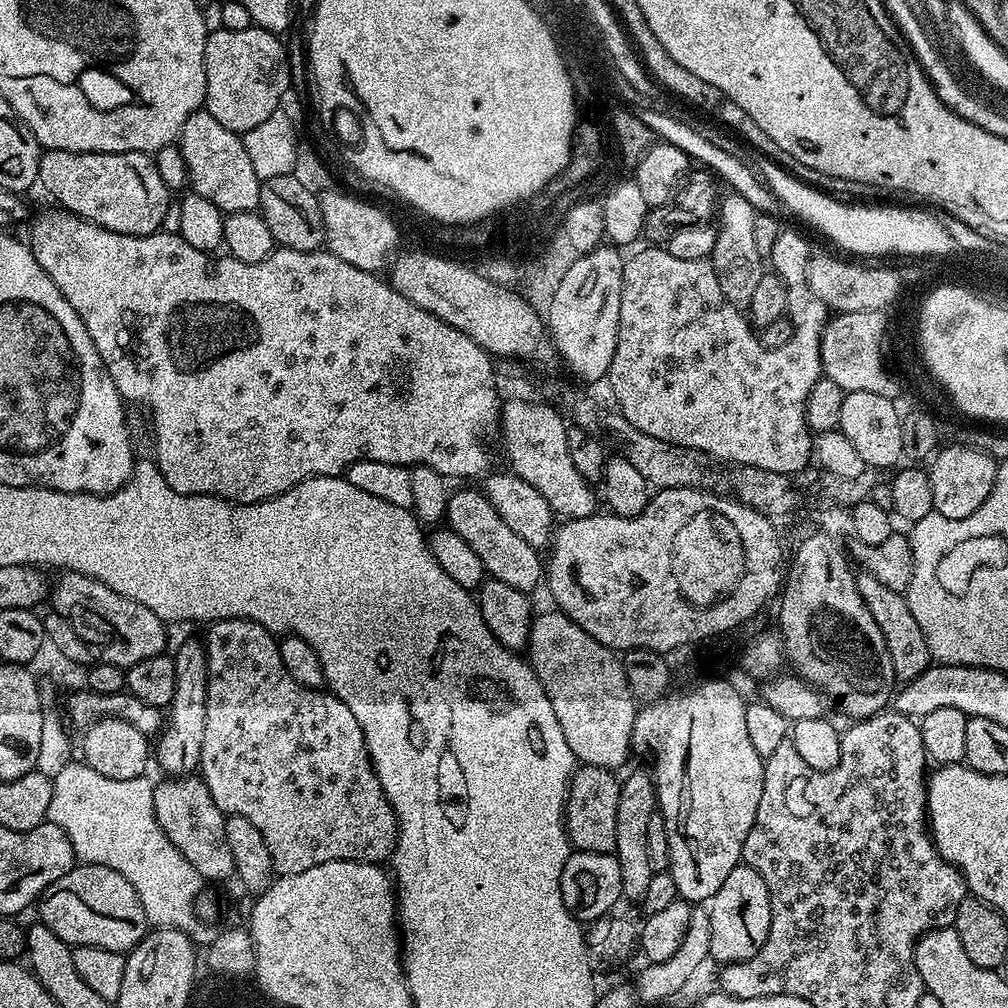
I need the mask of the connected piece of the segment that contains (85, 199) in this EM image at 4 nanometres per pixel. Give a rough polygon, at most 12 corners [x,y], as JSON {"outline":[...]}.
{"outline":[[49,148],[38,184],[127,236],[161,231],[170,189],[146,152]]}

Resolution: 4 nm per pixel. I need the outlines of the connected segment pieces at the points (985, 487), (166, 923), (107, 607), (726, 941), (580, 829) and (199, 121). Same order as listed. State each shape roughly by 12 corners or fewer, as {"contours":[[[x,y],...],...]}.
{"contours":[[[941,447],[926,468],[932,511],[970,518],[990,498],[998,460]],[[71,762],[47,823],[134,886],[149,925],[206,946],[200,875],[154,818],[147,775]],[[64,572],[51,611],[97,661],[126,670],[165,651],[166,624]],[[743,862],[707,910],[721,965],[754,958],[770,934],[762,874]],[[577,767],[564,828],[573,849],[615,853],[621,781]],[[206,110],[178,147],[193,193],[224,214],[259,209],[241,137]]]}

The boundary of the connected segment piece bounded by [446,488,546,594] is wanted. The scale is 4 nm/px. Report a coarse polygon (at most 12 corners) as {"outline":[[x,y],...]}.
{"outline":[[483,491],[448,498],[447,527],[485,573],[535,593],[541,553],[518,538]]}

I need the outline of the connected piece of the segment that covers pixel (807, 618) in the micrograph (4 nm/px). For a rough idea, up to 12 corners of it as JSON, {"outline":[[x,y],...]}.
{"outline":[[791,553],[780,628],[795,675],[853,721],[896,675],[849,557]]}

